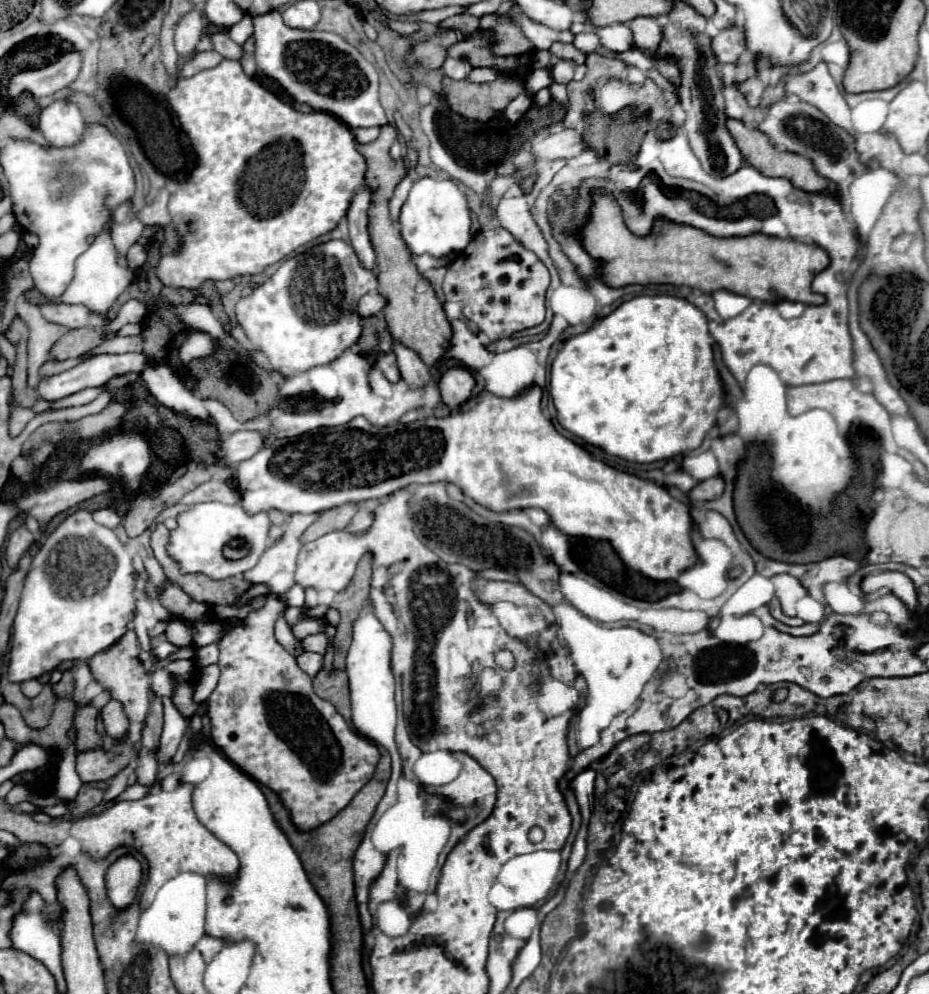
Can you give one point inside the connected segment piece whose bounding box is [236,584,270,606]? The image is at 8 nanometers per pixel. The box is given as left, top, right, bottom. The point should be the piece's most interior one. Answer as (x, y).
(258, 589)

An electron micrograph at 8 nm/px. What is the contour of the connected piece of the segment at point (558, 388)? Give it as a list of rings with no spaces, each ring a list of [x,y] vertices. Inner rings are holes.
[[[636,296],[636,298],[620,304],[612,314],[598,320],[598,324],[594,328],[566,340],[564,348],[554,358],[552,372],[550,372],[550,394],[552,394],[554,406],[558,410],[558,422],[568,432],[582,438],[584,442],[588,442],[592,446],[598,446],[612,456],[620,456],[624,460],[640,462],[640,464],[648,464],[648,462],[656,462],[656,460],[664,460],[664,458],[674,458],[678,454],[686,454],[686,452],[698,448],[702,444],[706,432],[716,424],[716,414],[724,404],[724,396],[722,396],[724,392],[722,392],[722,382],[720,382],[716,366],[714,366],[712,344],[714,344],[714,338],[708,332],[706,316],[698,308],[694,308],[694,304],[686,302],[684,298],[676,298],[676,296]]]

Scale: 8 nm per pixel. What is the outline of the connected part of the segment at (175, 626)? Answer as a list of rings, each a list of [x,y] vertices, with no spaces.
[[[180,620],[169,622],[165,632],[167,640],[178,647],[186,647],[191,644],[192,629]]]

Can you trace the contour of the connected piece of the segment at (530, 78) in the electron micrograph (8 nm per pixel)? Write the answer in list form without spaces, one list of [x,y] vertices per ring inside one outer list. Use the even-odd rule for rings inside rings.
[[[538,68],[538,70],[532,70],[526,74],[526,90],[528,92],[538,92],[540,88],[548,88],[550,86],[550,70],[548,68]]]

